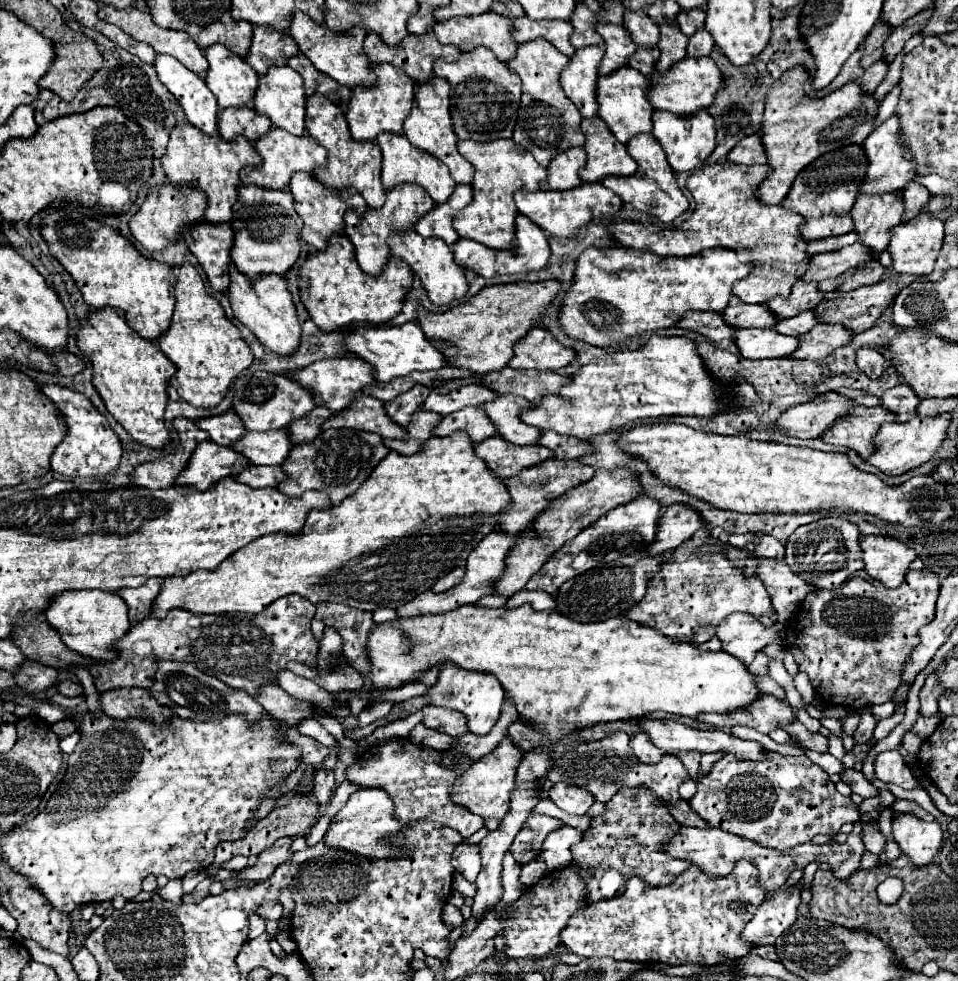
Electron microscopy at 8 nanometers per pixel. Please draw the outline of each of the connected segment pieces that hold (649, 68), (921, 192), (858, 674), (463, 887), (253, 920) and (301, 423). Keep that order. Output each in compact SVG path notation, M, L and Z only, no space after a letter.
M639 47L637 51L635 51L635 57L631 57L631 61L627 61L627 65L629 67L633 67L633 69L637 69L637 71L641 71L643 75L651 75L653 71L655 71L655 59L659 57L659 49L655 47L655 49L643 49L643 47Z
M909 183L903 191L903 197L905 197L903 221L909 221L915 217L915 213L919 213L919 209L923 209L923 205L927 203L927 197L931 197L931 193L919 183Z
M927 569L909 571L903 585L897 589L889 589L871 579L865 571L859 571L835 591L809 593L799 607L799 613L785 625L783 645L793 653L799 671L809 677L809 683L825 705L857 711L865 709L867 705L887 703L893 691L899 687L899 673L907 653L911 653L911 649L919 643L919 629L931 623L935 617L937 595L939 579Z
M455 873L455 877L453 877L453 889L457 889L465 897L475 897L475 891L477 891L475 885L469 883L467 879L463 879L459 873Z
M253 913L249 917L249 937L253 939L253 937L259 937L261 933L265 933L265 919L259 917L257 913Z
M315 407L311 413L291 421L287 425L287 433L291 433L291 441L295 443L305 443L305 441L313 441L319 431L321 431L321 423L331 417L331 411L327 411L325 407Z

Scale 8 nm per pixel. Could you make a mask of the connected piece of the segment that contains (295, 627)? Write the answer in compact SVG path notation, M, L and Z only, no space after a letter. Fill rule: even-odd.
M287 595L279 601L271 603L263 613L259 615L245 615L245 613L227 613L227 615L193 615L183 609L173 609L167 613L165 619L147 617L139 625L133 625L121 639L115 643L115 661L97 661L89 665L89 673L93 677L97 691L109 691L119 687L151 687L157 661L169 659L169 661L187 661L193 663L199 671L217 677L225 685L233 689L243 689L249 695L255 695L261 685L273 685L271 677L275 671L285 669L289 661L301 661L301 663L313 663L319 643L315 641L311 633L311 619L315 615L315 605L311 601L305 601L299 595Z

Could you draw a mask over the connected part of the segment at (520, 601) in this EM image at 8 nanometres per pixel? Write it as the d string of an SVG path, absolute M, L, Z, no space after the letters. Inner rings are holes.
M523 589L523 591L519 591L519 595L515 593L515 595L509 599L507 607L519 607L519 605L525 605L525 603L533 605L533 607L539 609L539 611L541 611L541 609L555 609L555 597L549 595L549 593L545 593L545 591L541 591L541 589L535 589L535 591Z

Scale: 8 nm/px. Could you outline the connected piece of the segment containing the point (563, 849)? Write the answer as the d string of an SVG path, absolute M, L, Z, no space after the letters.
M561 827L555 829L555 833L549 833L543 841L541 857L547 863L549 871L563 869L571 863L571 845L579 843L583 839L583 833L573 827Z

